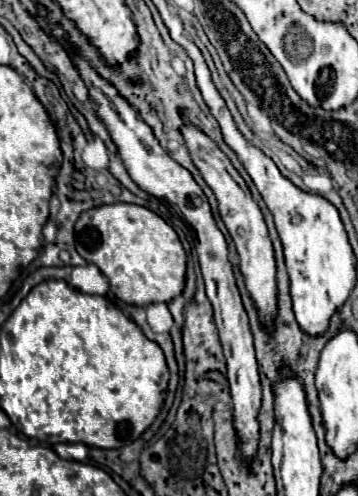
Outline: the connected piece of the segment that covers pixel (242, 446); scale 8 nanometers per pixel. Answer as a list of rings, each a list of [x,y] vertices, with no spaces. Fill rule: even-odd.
[[[47,24],[47,30],[53,36],[53,40],[59,42],[67,50],[67,54],[71,56],[71,62],[73,62],[79,78],[83,80],[83,84],[97,108],[97,116],[103,122],[103,126],[107,128],[107,132],[111,134],[131,180],[141,190],[145,190],[151,196],[155,196],[157,200],[161,200],[171,210],[171,214],[177,214],[179,218],[189,222],[191,228],[195,230],[197,254],[199,254],[203,278],[205,278],[207,298],[213,306],[213,318],[215,318],[219,338],[221,338],[225,358],[227,358],[227,378],[231,384],[231,396],[233,396],[233,406],[235,406],[233,418],[235,418],[235,430],[239,436],[239,450],[241,450],[243,458],[251,460],[257,452],[257,442],[259,442],[257,412],[259,412],[259,404],[261,404],[261,384],[259,384],[257,360],[255,360],[255,350],[253,350],[253,334],[249,328],[247,312],[241,302],[241,294],[237,290],[235,270],[233,270],[233,264],[229,262],[227,242],[225,242],[221,230],[217,228],[217,222],[211,214],[209,200],[203,194],[203,190],[199,188],[199,184],[193,180],[191,172],[185,170],[181,164],[177,164],[161,148],[151,126],[147,126],[141,118],[137,118],[137,110],[123,96],[119,96],[117,88],[113,84],[109,84],[105,78],[101,78],[97,74],[97,70],[91,66],[91,62],[85,56],[81,56],[75,46],[69,48],[67,32],[61,26],[51,26],[51,24]]]

